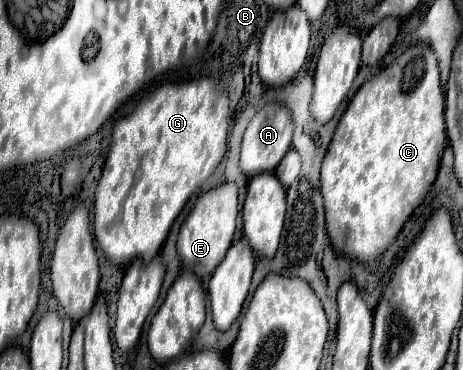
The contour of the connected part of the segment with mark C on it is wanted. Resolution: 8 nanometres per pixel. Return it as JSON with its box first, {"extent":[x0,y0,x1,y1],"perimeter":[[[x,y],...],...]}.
{"extent":[322,44,446,270],"perimeter":[[[416,44],[412,48],[408,48],[400,58],[396,58],[386,70],[382,70],[378,76],[374,76],[372,80],[368,80],[366,84],[360,86],[360,90],[356,92],[356,96],[352,98],[352,102],[348,104],[344,116],[338,122],[338,128],[334,132],[334,138],[330,142],[330,148],[324,156],[322,162],[322,198],[324,198],[324,214],[326,214],[326,232],[328,238],[332,242],[332,248],[338,254],[346,254],[354,260],[362,260],[370,270],[374,270],[382,258],[382,254],[388,250],[388,246],[396,240],[398,232],[402,230],[402,226],[408,222],[408,218],[412,216],[412,212],[424,202],[424,198],[428,196],[436,174],[438,174],[438,166],[440,166],[440,156],[444,152],[446,146],[446,124],[444,124],[444,92],[442,92],[442,84],[440,84],[440,72],[438,72],[438,62],[436,56],[432,52],[430,46],[424,44]]]}

